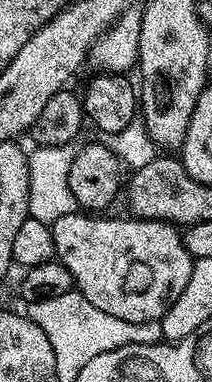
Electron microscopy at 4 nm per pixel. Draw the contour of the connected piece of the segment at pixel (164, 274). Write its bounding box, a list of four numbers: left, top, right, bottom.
[51,214,193,322]

